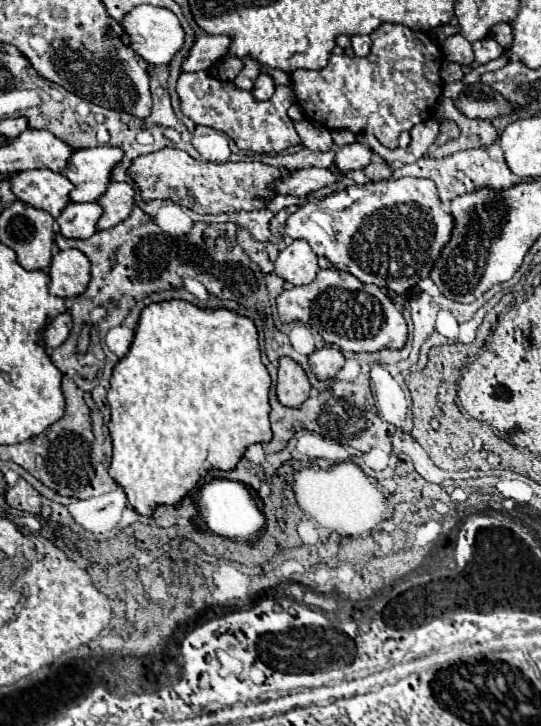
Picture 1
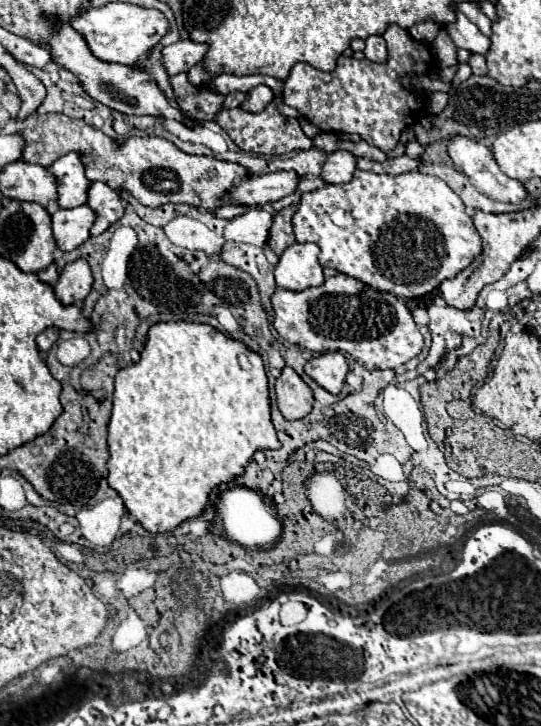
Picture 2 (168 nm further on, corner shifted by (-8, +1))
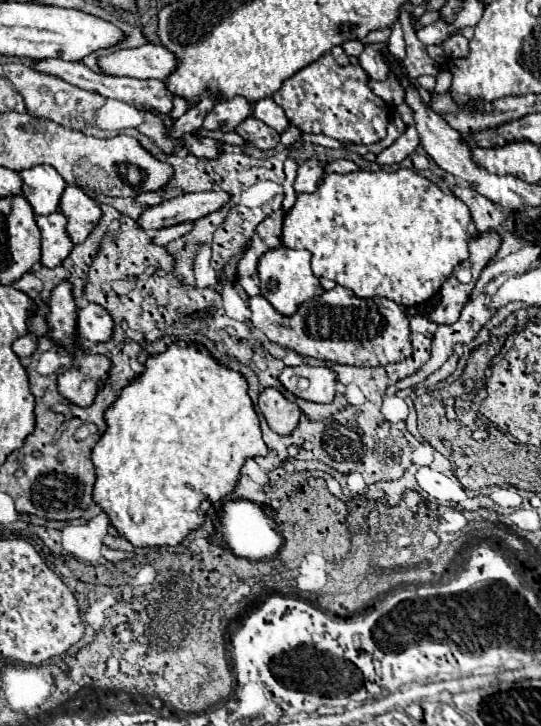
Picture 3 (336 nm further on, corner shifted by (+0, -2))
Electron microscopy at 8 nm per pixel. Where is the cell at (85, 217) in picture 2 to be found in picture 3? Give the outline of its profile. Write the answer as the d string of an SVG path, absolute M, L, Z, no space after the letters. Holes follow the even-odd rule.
M54 212L48 216L36 216L36 224L42 234L40 264L46 268L56 268L74 246L66 232L66 218L60 212Z

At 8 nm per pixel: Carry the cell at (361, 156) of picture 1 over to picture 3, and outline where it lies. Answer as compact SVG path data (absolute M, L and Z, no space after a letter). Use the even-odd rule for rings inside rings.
M306 160L300 168L298 168L298 174L296 174L296 180L294 180L294 190L296 194L300 192L314 192L318 188L318 182L324 174L324 166L318 162L318 160Z

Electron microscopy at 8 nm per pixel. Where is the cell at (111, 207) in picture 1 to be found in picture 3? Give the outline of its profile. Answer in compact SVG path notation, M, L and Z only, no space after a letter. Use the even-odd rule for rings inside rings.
M68 186L60 196L58 212L68 220L68 236L72 244L80 244L98 224L102 212L96 202L76 186Z

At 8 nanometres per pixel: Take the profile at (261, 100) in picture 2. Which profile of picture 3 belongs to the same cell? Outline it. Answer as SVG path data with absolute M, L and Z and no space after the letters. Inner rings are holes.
M236 96L226 102L216 102L212 112L206 114L202 128L206 130L220 130L220 132L234 132L234 128L252 114L252 104L242 96Z

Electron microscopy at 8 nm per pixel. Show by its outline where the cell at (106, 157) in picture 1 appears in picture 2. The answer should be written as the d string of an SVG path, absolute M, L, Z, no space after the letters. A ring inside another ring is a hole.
M68 153L56 159L48 169L60 181L58 185L60 207L72 209L88 203L88 185L92 185L92 181L84 175L84 161L80 161L80 153Z

